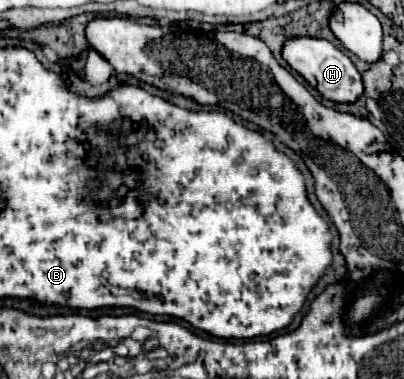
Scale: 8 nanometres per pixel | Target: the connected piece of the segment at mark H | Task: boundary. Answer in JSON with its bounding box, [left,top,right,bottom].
[284,38,364,104]

